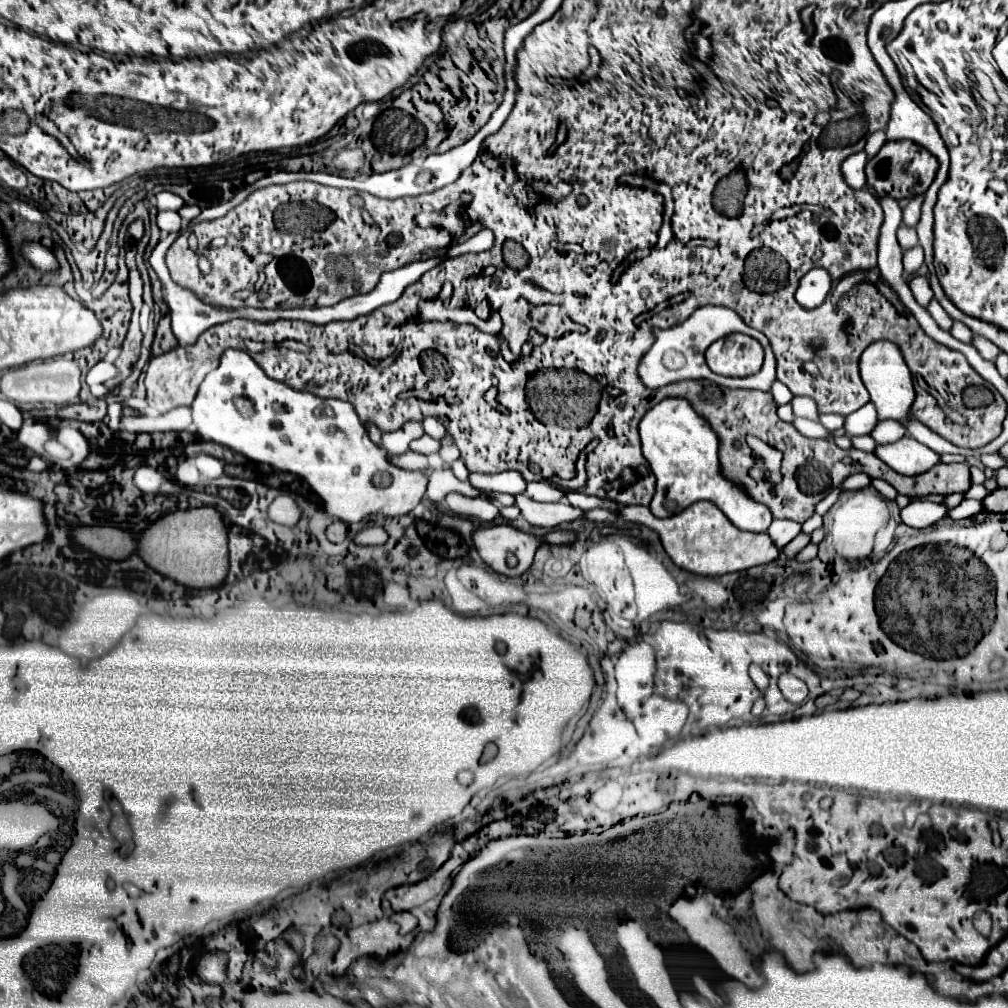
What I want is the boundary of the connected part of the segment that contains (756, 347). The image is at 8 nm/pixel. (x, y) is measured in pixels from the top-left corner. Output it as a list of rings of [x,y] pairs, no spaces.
[[[730,333],[714,341],[706,351],[706,363],[714,373],[728,377],[746,377],[762,367],[762,345],[744,333]]]

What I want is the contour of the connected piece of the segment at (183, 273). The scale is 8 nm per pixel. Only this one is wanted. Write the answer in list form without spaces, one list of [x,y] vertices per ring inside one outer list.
[[[186,231],[174,241],[174,245],[168,249],[166,263],[168,263],[170,275],[176,283],[198,291],[198,295],[204,297],[204,295],[208,295],[208,287],[212,287],[212,281],[210,281],[210,275],[200,273],[198,257],[188,245],[188,235],[190,233]]]

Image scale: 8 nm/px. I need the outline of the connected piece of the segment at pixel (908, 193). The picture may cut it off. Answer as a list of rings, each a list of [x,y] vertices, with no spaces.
[[[888,141],[866,163],[866,181],[880,197],[892,197],[896,201],[924,195],[938,171],[938,159],[914,141]]]

